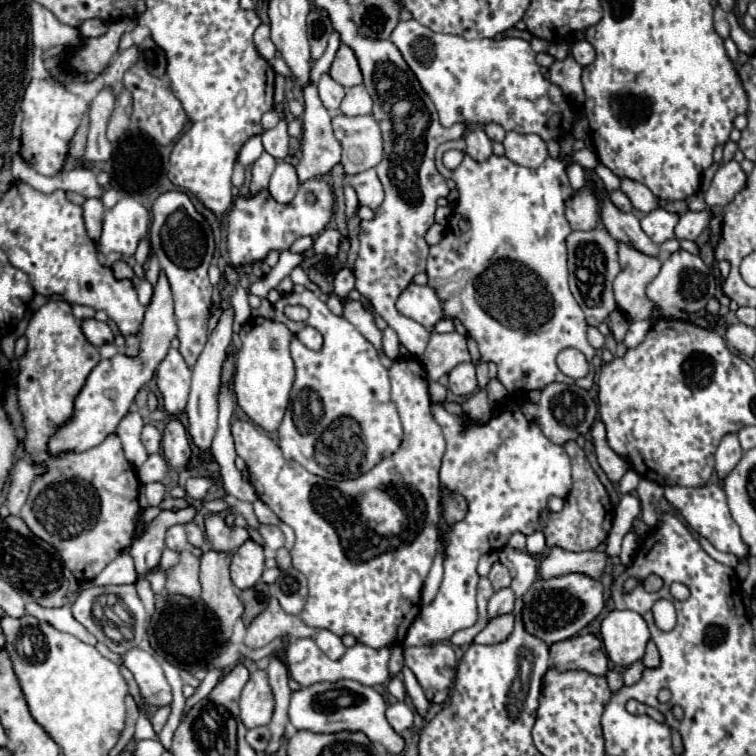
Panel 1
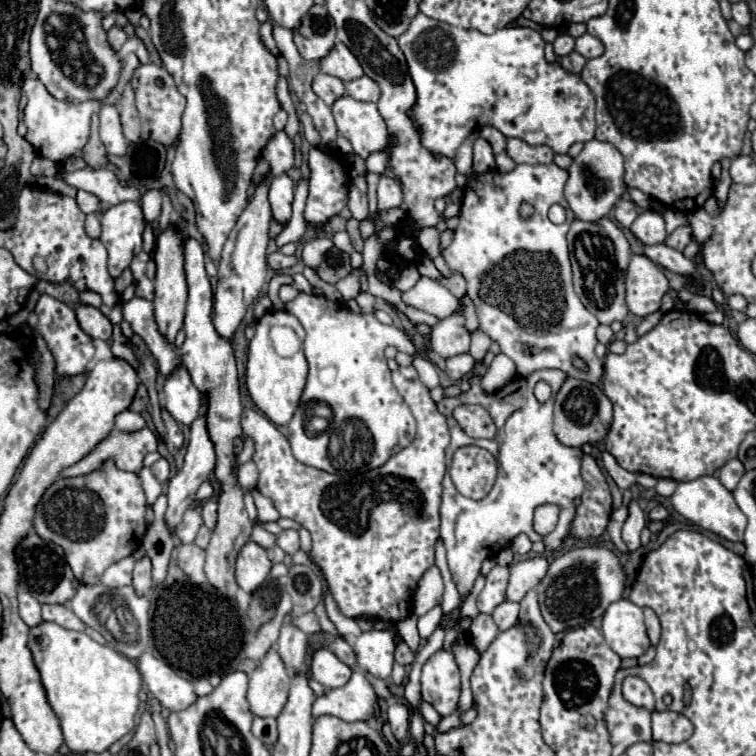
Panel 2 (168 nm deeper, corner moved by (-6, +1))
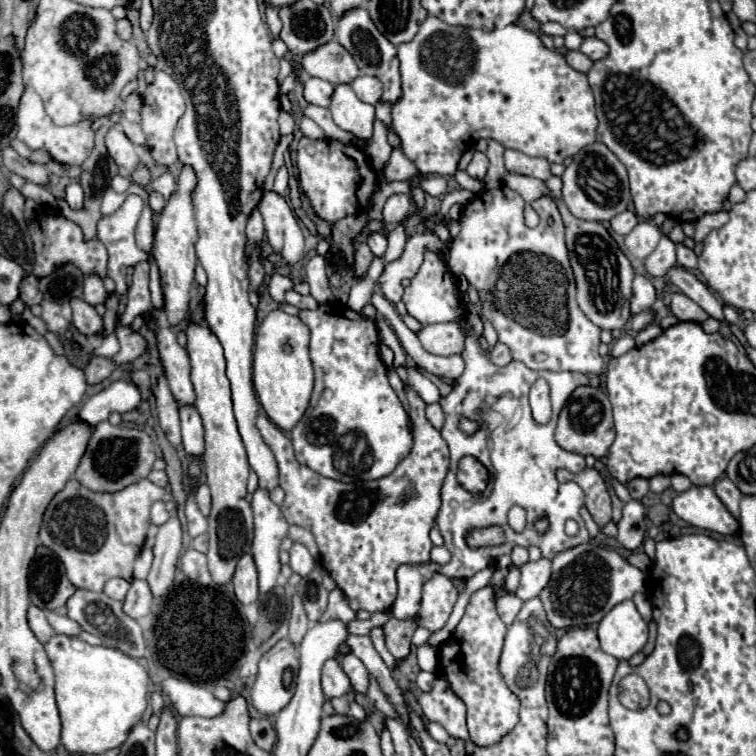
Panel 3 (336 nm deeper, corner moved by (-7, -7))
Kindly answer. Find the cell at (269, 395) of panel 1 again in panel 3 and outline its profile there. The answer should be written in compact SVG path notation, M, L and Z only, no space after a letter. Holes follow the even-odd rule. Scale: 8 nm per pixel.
M272 310L256 330L254 374L252 374L254 390L268 418L280 430L286 432L292 430L304 416L312 396L314 372L308 356L308 340L310 340L308 326L298 316L290 316L282 310ZM286 346L290 346L290 352L286 350Z

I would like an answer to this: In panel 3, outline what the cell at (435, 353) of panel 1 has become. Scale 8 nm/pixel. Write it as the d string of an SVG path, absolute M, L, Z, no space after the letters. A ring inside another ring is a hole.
M426 324L416 332L416 336L428 352L440 356L460 354L464 346L464 332L460 330L460 324Z

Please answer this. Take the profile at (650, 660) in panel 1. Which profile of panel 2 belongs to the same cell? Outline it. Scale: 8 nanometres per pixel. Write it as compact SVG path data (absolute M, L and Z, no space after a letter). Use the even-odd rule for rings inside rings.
M643 608L643 614L645 614L645 626L647 626L647 636L651 640L653 646L659 644L659 634L661 634L661 624L659 624L659 618L657 614L651 610L651 608Z

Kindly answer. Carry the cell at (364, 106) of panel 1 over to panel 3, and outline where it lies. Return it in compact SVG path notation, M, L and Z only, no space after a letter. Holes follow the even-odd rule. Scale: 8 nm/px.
M358 76L352 82L352 88L366 104L376 104L382 96L382 82L376 76Z

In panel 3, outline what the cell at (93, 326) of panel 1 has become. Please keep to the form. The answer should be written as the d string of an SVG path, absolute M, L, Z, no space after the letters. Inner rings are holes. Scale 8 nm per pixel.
M80 298L70 300L72 306L72 324L80 334L102 334L102 318L96 314L94 306Z

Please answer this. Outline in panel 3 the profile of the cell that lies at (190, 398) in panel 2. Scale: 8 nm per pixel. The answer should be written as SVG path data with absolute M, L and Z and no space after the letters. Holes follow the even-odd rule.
M182 406L180 408L180 422L182 422L182 444L184 450L190 456L202 456L204 454L204 432L202 432L202 420L194 406Z

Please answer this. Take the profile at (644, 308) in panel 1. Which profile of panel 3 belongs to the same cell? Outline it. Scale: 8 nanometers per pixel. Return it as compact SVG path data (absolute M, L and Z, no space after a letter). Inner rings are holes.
M636 276L634 278L634 288L632 288L632 298L630 298L632 316L642 312L642 310L652 308L654 300L656 300L656 290L654 290L652 282L644 276Z

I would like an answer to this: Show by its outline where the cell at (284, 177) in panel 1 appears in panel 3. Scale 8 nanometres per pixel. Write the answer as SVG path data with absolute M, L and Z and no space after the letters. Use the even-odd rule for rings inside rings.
M264 192L258 210L264 218L266 238L272 250L280 254L286 264L296 264L304 256L304 236L286 198L276 192Z

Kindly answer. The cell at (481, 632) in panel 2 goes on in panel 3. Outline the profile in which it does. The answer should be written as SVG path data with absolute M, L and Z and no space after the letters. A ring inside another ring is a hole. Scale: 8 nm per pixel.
M496 568L488 586L476 590L464 610L462 620L452 632L450 640L444 642L438 650L440 672L444 680L450 684L452 692L466 704L468 710L468 732L470 740L476 746L494 746L518 724L520 700L506 686L498 662L502 654L502 644L506 636L506 624L500 620L496 612L496 590L504 586L508 570Z

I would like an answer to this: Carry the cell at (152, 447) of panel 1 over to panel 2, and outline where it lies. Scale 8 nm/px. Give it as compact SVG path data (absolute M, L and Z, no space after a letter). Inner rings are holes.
M143 428L133 434L113 430L91 454L87 454L81 462L75 464L77 476L93 472L109 458L115 460L117 468L137 474L143 468L145 454L155 450L157 450L157 436L149 428Z

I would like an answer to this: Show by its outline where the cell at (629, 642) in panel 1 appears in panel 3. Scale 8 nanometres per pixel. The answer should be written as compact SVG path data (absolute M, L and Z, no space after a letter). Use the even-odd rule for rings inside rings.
M632 600L616 604L600 620L596 632L602 650L618 660L632 658L648 640L648 626Z

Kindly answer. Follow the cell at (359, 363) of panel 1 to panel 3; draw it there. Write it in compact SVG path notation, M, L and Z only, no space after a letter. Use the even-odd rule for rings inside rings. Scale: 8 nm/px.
M330 303L322 304L318 310L302 310L300 320L310 328L312 334L310 358L314 364L316 384L310 408L290 432L298 462L326 478L340 482L376 480L388 476L412 450L412 434L408 430L406 410L402 408L396 392L388 384L386 366L378 354L380 338L376 324L360 316L358 312L352 312L348 306L342 306L342 312L339 312Z

